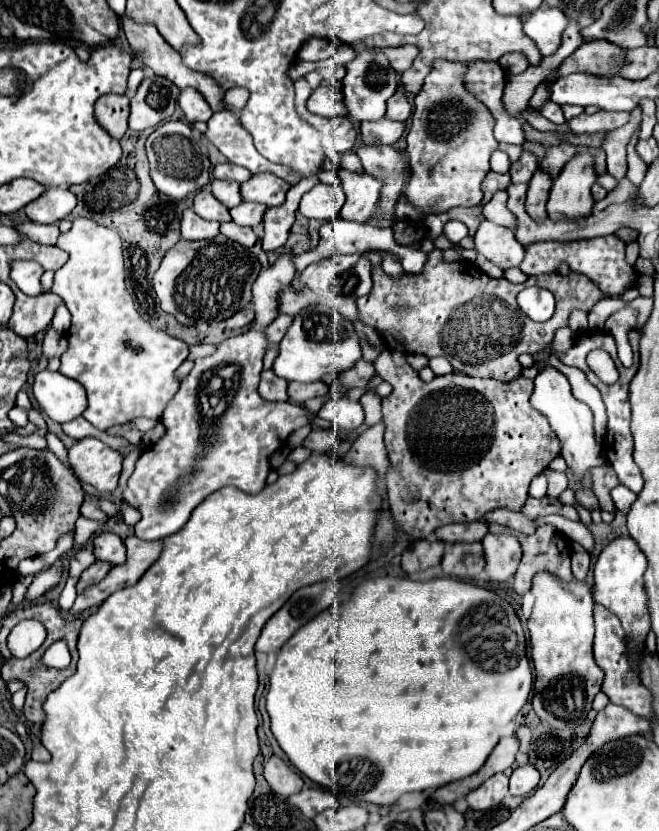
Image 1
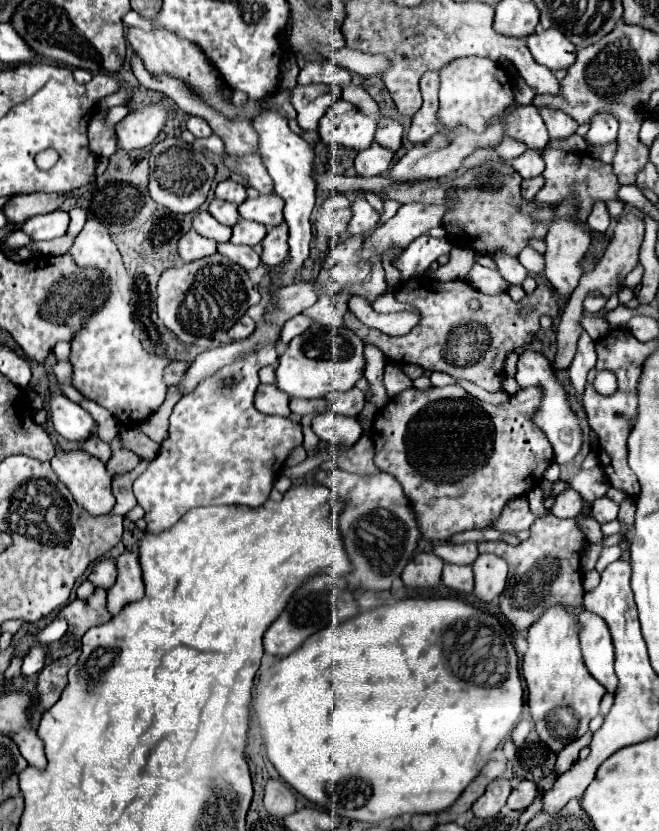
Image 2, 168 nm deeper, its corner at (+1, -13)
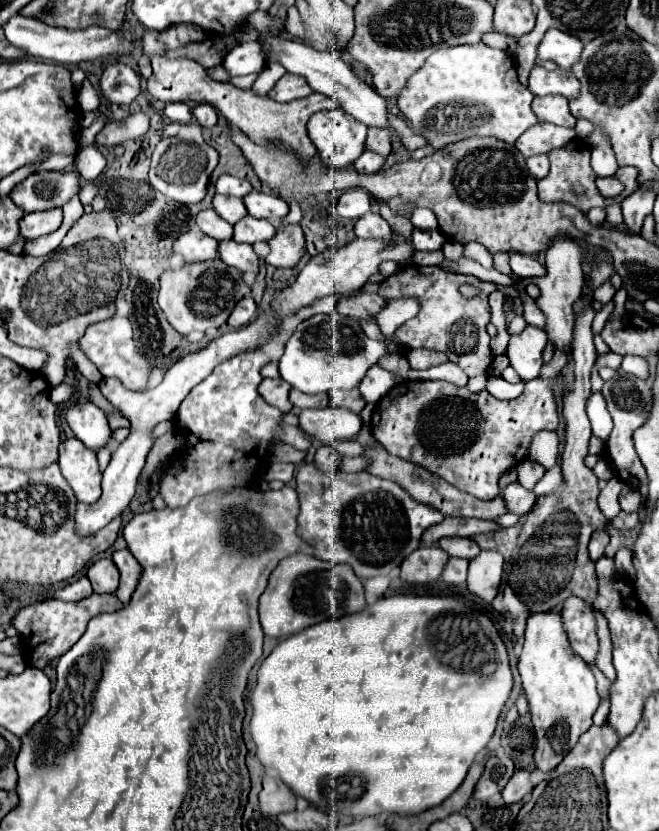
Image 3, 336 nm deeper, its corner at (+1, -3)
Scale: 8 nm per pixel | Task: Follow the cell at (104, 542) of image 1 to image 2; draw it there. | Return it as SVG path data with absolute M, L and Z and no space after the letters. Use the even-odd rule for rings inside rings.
M108 558L108 560L98 562L98 564L92 568L88 580L90 580L96 588L104 588L104 590L106 590L106 588L112 588L112 584L116 584L116 574L118 574L116 562L114 562L112 558Z

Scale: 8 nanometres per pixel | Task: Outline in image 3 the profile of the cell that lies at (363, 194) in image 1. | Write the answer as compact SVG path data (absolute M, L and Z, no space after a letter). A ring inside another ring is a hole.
M368 212L354 224L354 232L360 238L388 238L388 230L388 222L378 212Z

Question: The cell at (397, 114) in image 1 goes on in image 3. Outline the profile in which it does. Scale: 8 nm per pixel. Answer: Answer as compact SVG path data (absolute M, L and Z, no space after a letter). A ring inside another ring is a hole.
M368 128L368 138L366 138L366 148L382 154L382 156L388 156L390 150L392 150L392 130L386 130L386 128Z

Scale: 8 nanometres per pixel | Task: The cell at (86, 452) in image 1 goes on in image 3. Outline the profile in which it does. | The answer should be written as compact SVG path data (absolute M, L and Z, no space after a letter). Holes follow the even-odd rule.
M68 438L60 442L58 452L60 452L58 464L62 476L72 486L78 502L84 504L98 502L102 494L100 490L102 472L96 462L96 452L90 450L86 444L82 444L78 438Z

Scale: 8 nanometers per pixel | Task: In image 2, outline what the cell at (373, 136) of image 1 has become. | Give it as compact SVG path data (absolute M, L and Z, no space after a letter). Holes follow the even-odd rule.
M372 144L370 148L362 150L354 164L356 164L356 174L358 176L380 176L390 168L394 152L390 152L388 148L380 146L380 144Z

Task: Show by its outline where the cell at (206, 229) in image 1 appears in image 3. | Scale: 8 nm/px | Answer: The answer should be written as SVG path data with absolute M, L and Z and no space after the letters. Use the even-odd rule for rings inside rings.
M192 228L184 232L176 242L174 242L174 252L182 254L186 262L202 262L202 260L212 260L218 252L218 242L204 234L198 228Z

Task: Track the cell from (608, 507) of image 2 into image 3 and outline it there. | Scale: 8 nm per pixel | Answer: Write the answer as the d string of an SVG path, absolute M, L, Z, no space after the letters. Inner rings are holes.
M624 486L622 492L620 492L620 506L622 506L622 510L626 510L626 512L638 510L638 506L642 506L642 496L640 496L640 492L636 492L636 490L630 488L630 486Z

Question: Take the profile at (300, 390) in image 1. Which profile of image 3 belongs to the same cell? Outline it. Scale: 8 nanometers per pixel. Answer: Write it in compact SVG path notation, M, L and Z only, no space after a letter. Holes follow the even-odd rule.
M290 390L290 402L302 410L304 408L318 408L318 406L322 406L322 396L320 394L316 394L316 396L304 394L300 390Z

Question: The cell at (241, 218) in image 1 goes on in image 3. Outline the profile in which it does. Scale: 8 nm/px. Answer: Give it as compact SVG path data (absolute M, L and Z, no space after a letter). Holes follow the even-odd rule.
M244 216L240 222L234 224L234 240L254 244L258 240L268 242L274 236L276 228L268 220L258 220L252 216Z

